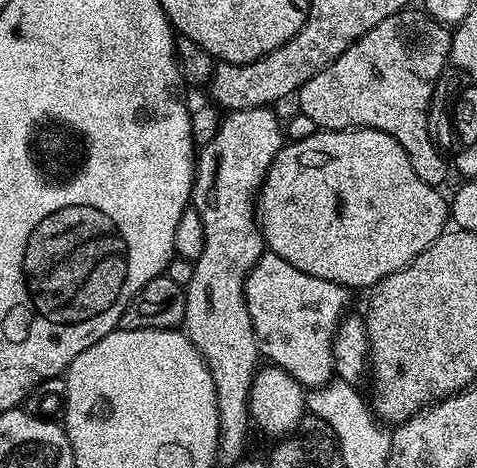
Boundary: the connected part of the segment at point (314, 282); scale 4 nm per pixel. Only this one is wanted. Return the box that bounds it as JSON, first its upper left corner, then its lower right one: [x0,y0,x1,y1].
[246,250,352,389]

